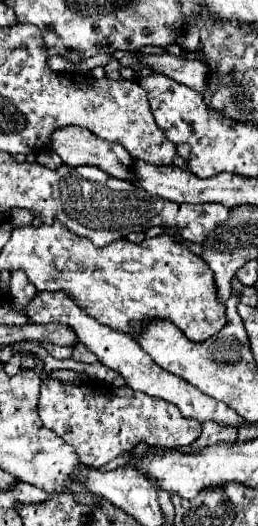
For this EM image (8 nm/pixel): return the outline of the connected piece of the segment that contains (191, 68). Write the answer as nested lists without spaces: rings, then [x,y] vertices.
[[[146,55],[142,57],[142,61],[154,71],[160,71],[170,79],[188,85],[198,93],[206,89],[206,75],[210,75],[210,67],[206,67],[202,61],[188,61],[174,55],[162,55],[162,57]]]

